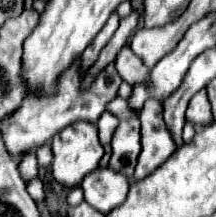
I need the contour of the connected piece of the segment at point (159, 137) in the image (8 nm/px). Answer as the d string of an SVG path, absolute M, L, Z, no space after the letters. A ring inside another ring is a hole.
M147 101L141 115L141 155L135 169L135 179L147 177L165 163L177 149L167 125L163 123L163 107L159 101Z

